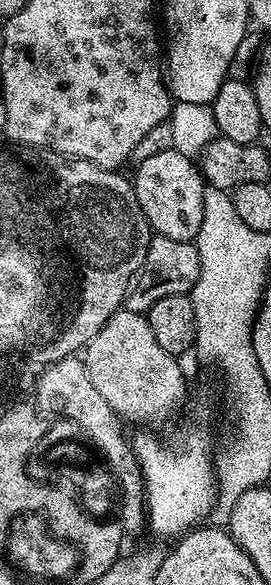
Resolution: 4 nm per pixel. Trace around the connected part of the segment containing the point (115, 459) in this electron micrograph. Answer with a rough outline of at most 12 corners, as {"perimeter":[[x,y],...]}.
{"perimeter":[[81,358],[47,366],[34,404],[76,423],[118,484],[125,534],[146,525],[144,476],[123,420]]}

